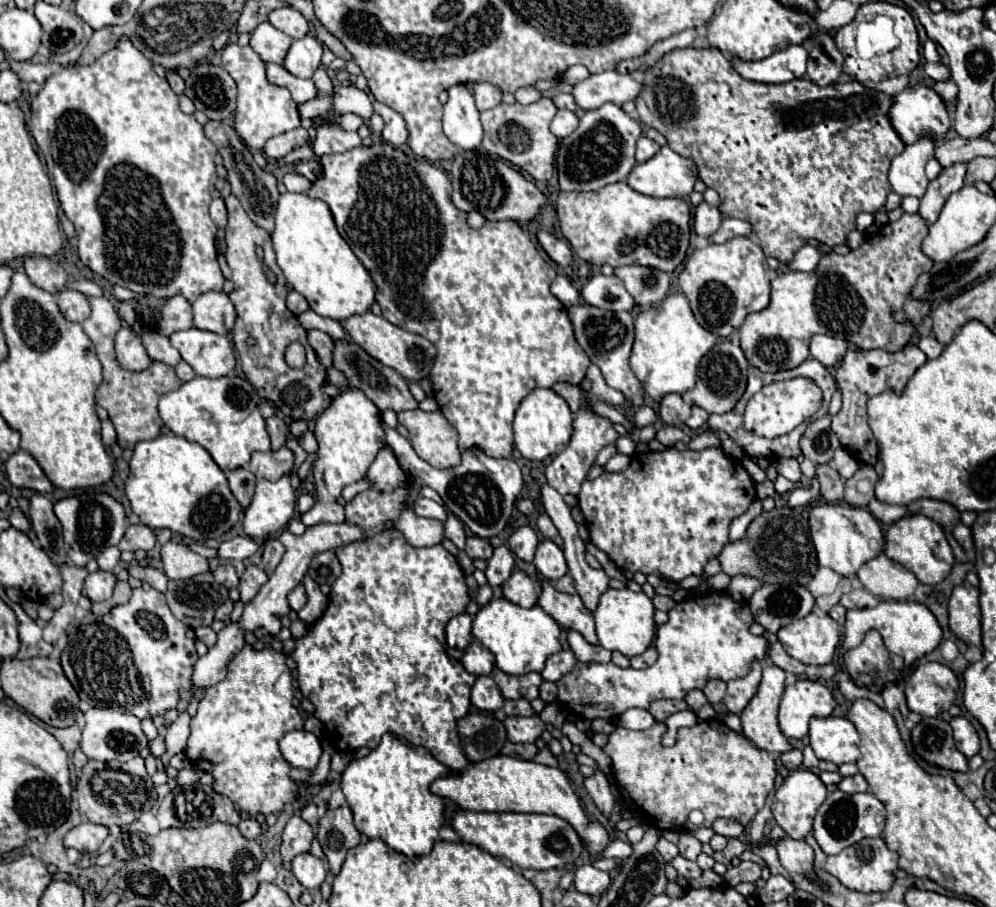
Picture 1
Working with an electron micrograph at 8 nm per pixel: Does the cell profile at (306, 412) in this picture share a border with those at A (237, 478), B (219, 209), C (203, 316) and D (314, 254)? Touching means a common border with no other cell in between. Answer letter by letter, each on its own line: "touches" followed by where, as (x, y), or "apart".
A: apart
B: touches (226, 213)
C: touches (235, 313)
D: touches (277, 262)

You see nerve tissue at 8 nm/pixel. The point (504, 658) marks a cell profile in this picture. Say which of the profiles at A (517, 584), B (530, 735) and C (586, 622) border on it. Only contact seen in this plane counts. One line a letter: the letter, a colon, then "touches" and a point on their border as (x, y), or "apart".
A: touches (517, 604)
B: apart
C: touches (549, 615)

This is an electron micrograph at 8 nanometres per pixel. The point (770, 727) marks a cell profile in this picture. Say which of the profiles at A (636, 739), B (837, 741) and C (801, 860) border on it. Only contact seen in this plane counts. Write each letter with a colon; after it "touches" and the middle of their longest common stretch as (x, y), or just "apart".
A: touches (757, 746)
B: apart
C: apart

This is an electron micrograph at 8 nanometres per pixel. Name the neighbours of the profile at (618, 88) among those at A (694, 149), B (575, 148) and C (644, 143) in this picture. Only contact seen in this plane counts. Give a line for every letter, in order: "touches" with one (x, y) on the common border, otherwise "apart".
A: touches (641, 90)
B: touches (602, 105)
C: apart

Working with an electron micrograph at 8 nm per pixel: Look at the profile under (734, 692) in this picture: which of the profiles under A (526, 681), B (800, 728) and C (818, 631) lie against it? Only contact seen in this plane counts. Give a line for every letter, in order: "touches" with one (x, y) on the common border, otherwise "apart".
A: apart
B: apart
C: apart

